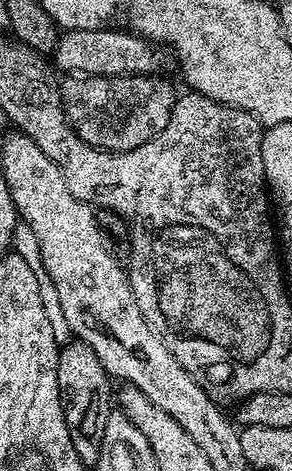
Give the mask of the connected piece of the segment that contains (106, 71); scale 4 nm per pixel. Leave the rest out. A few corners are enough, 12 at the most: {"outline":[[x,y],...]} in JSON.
{"outline":[[126,29],[62,31],[67,76],[155,76],[164,51]]}

